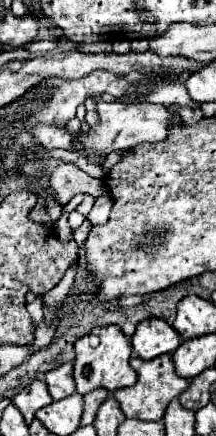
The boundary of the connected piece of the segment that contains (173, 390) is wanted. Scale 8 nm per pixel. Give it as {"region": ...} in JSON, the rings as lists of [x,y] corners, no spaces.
{"region":[[[170,354],[158,356],[154,360],[142,360],[142,358],[132,358],[130,366],[136,370],[138,374],[138,382],[130,388],[120,388],[114,392],[122,412],[126,414],[126,418],[136,418],[136,420],[162,420],[164,410],[168,406],[168,402],[172,398],[176,398],[178,394],[182,394],[188,388],[188,380],[180,378],[174,372],[174,362]]]}

